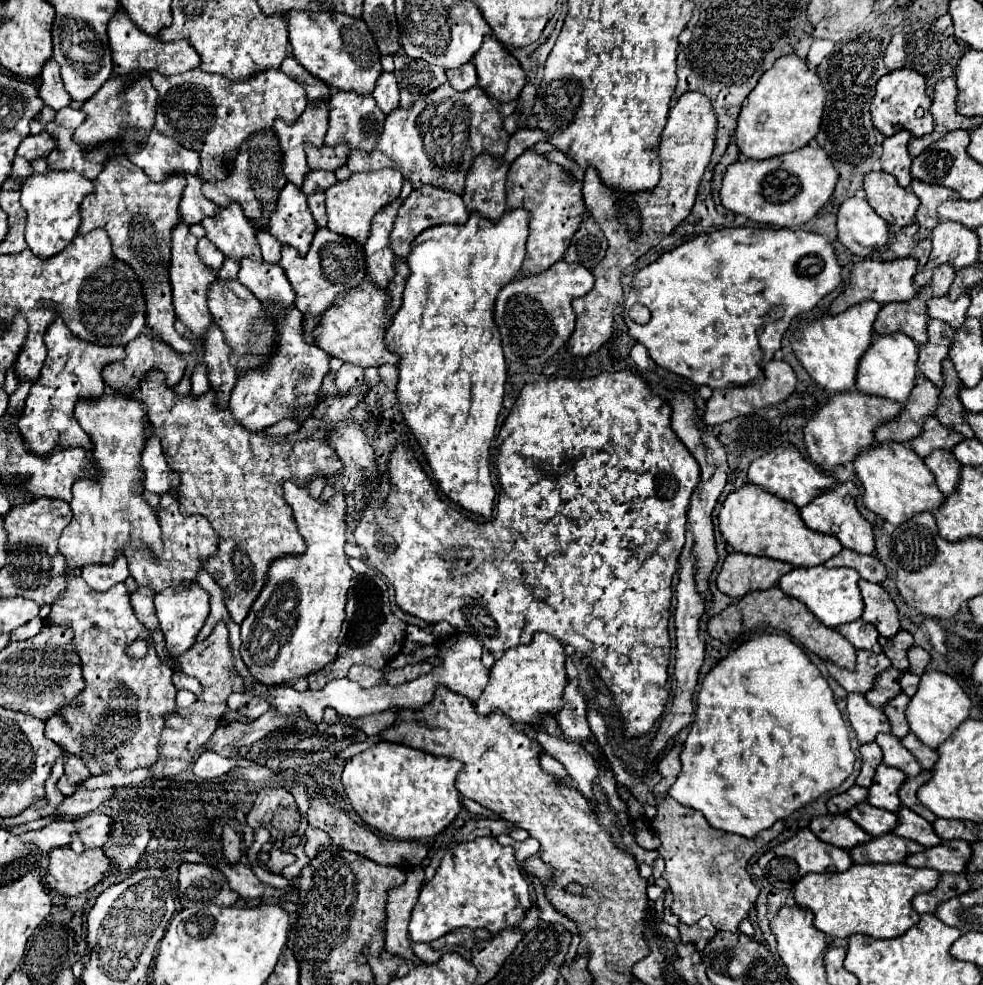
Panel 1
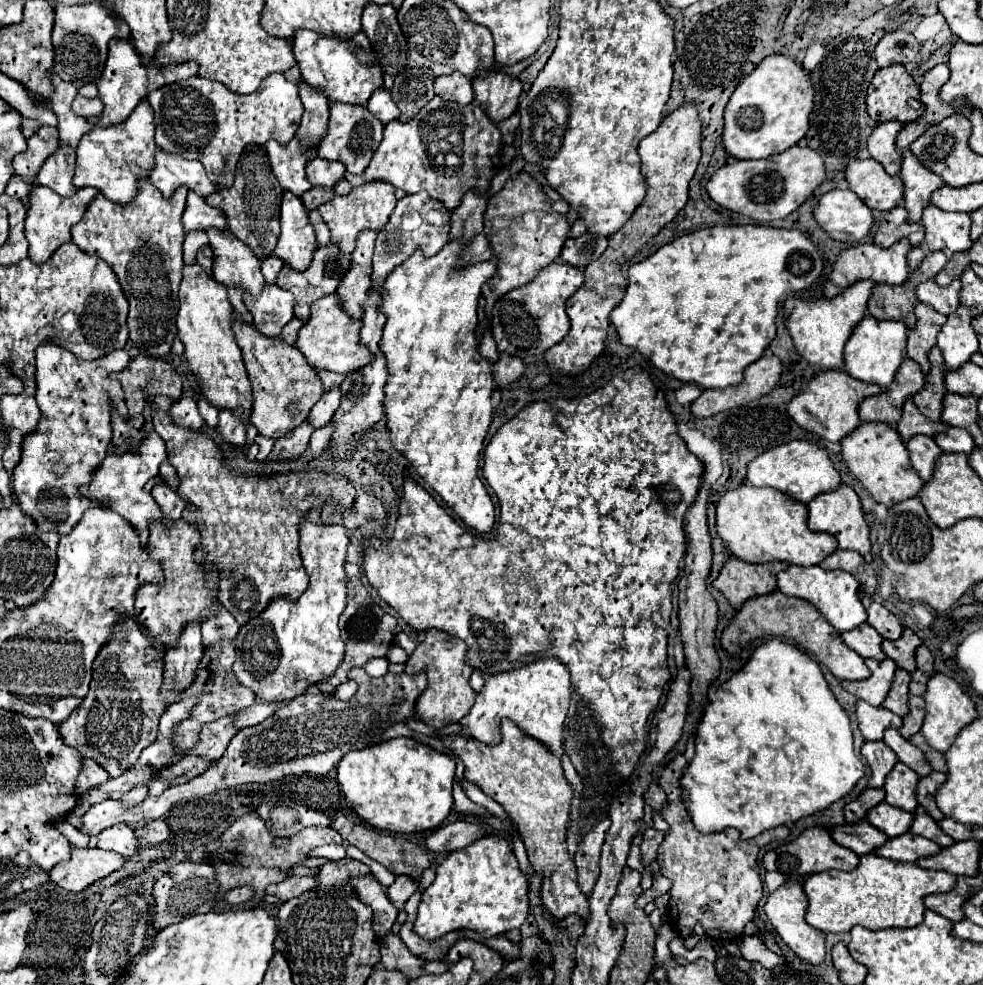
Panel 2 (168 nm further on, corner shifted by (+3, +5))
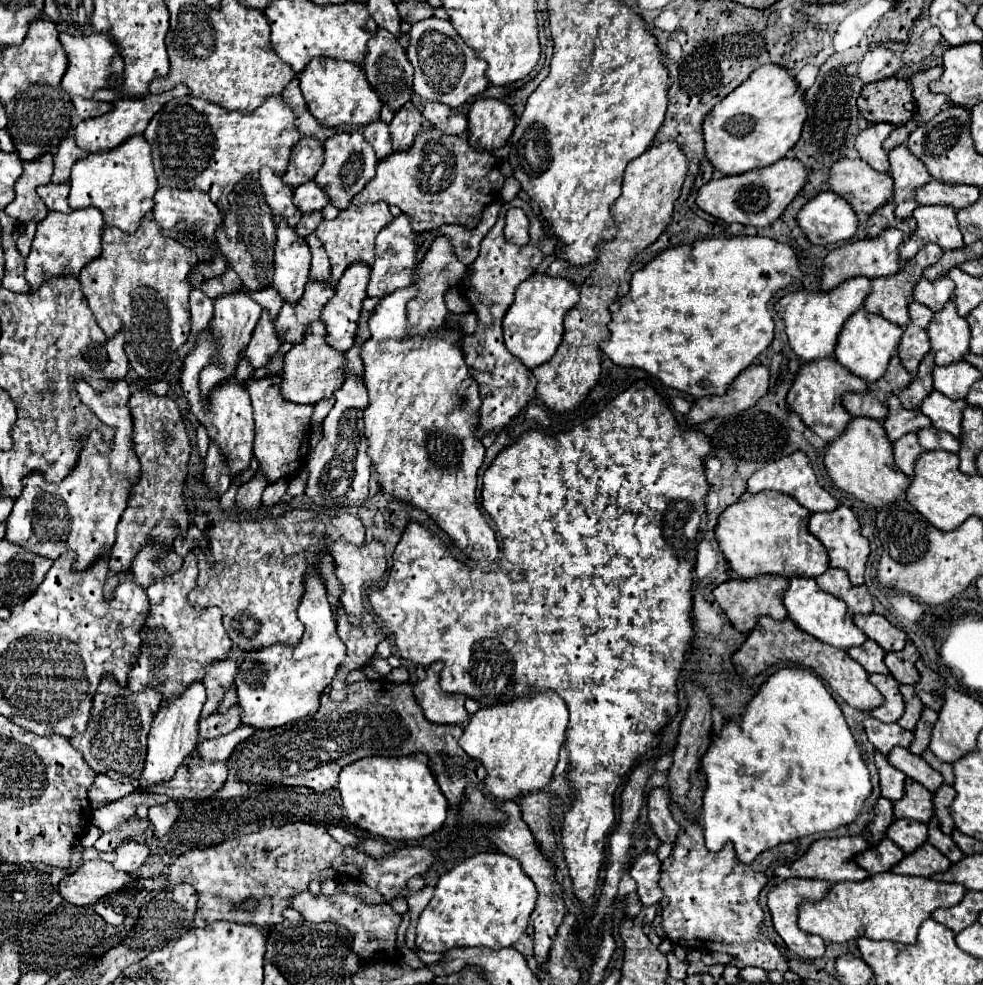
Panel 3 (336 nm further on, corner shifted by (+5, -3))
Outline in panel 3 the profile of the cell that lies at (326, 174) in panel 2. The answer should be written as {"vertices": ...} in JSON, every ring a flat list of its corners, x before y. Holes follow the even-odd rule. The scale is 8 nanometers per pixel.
{"vertices":[[306,182,294,190,294,206,302,214,312,214,322,210,328,204,326,192,320,186,314,186,314,182]]}

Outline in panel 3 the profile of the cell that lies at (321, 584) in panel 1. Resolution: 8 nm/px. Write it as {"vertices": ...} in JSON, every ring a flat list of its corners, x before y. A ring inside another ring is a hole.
{"vertices":[[308,570,306,592,298,608,298,618,306,626,306,630,296,648,276,644,256,652,242,652,242,662,238,662,236,674,242,724,256,730,270,730,318,712,320,696,330,686,332,678,336,676,338,664,346,656,346,646,336,634,334,614,328,604,326,588,318,570]]}

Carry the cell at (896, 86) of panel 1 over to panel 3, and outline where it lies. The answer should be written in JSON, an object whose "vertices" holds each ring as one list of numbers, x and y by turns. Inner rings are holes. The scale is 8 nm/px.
{"vertices":[[884,78,866,84,858,96,858,108,872,124,890,122,894,126,902,126,902,122,914,114,910,84,898,78]]}

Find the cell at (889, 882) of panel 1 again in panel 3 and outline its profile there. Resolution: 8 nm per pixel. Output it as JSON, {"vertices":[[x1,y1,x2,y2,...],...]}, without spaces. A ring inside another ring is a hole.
{"vertices":[[882,872,874,874,862,882,838,882,832,886,832,890,826,894,824,900,816,904,804,902,800,908,800,918,798,926,808,932,822,936,826,942,850,942,858,940,860,936,866,936,870,940,894,940,902,944,914,944,918,936,918,928,924,920,930,918,930,914,938,908,952,908,964,898,966,888,960,884,944,884,944,882,934,882,930,878,918,878,918,876,898,876,894,872]]}

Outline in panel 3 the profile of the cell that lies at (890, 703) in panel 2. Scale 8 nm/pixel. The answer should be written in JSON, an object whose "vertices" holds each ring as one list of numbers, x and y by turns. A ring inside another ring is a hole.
{"vertices":[[900,686,902,690,902,696,904,696,904,702,906,702,906,712,902,714,902,718,898,720,898,724,906,730,914,730,916,728,916,722,920,720,920,714,922,714,922,700,916,696,914,692,914,686]]}

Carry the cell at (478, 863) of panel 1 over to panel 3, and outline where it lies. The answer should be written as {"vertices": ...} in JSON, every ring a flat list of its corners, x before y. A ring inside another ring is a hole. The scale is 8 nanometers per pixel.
{"vertices":[[480,852,440,876,430,904,416,924,416,946,424,952,448,952,462,946,506,948,528,928,536,886,522,866,502,852]]}

